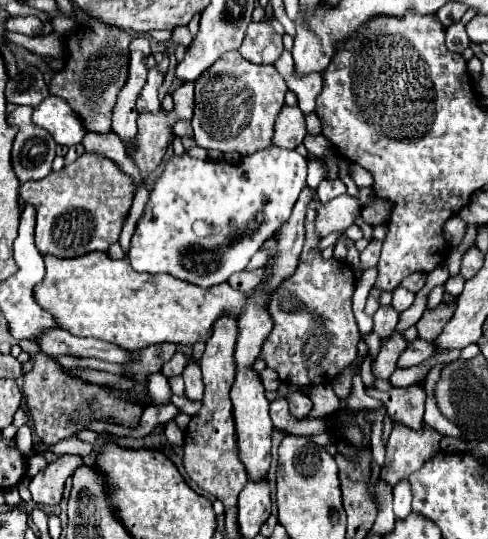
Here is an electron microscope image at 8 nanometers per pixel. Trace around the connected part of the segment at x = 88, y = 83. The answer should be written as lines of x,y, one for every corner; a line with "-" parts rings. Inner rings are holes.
84,16
80,26
90,28
90,34
72,32
64,36
64,70
56,72
48,84
52,96
60,96
70,104
70,108
84,120
86,132
110,134
112,132
112,110
118,98
118,92
128,80
128,62
130,62
130,40
132,36
118,28
102,22
94,16

